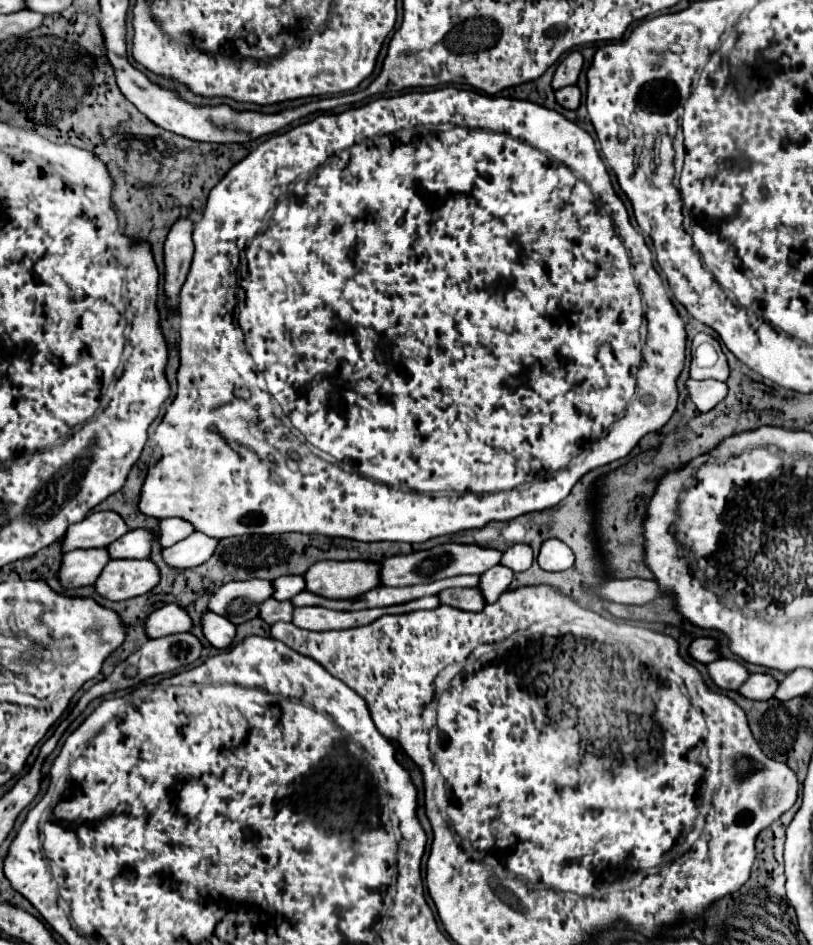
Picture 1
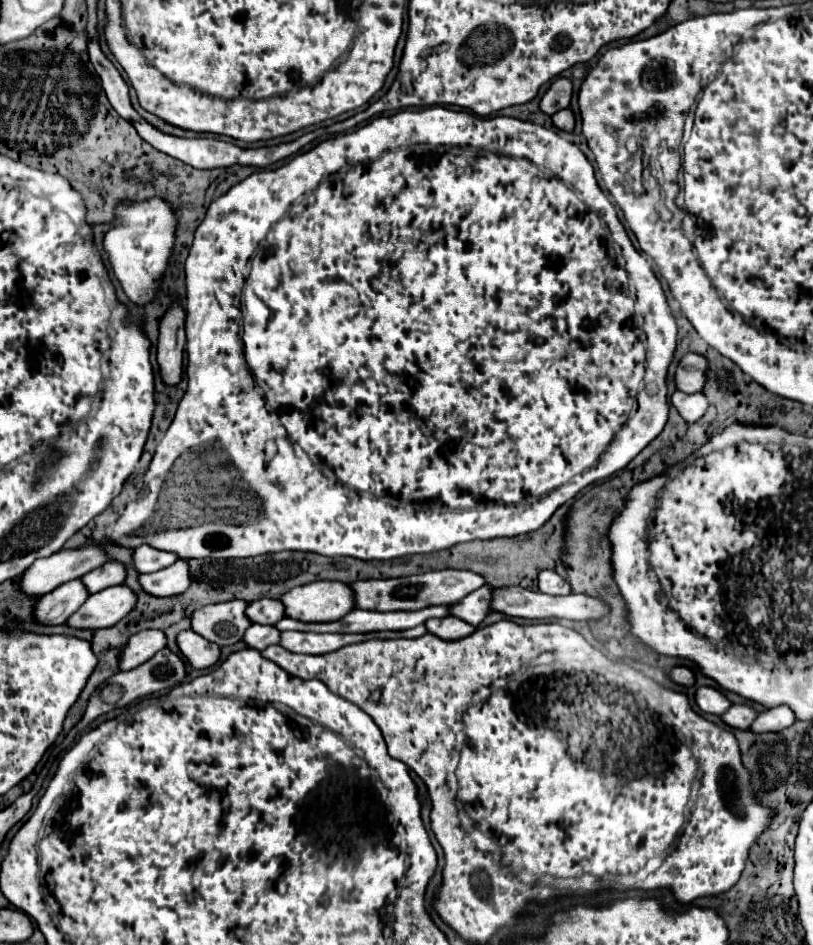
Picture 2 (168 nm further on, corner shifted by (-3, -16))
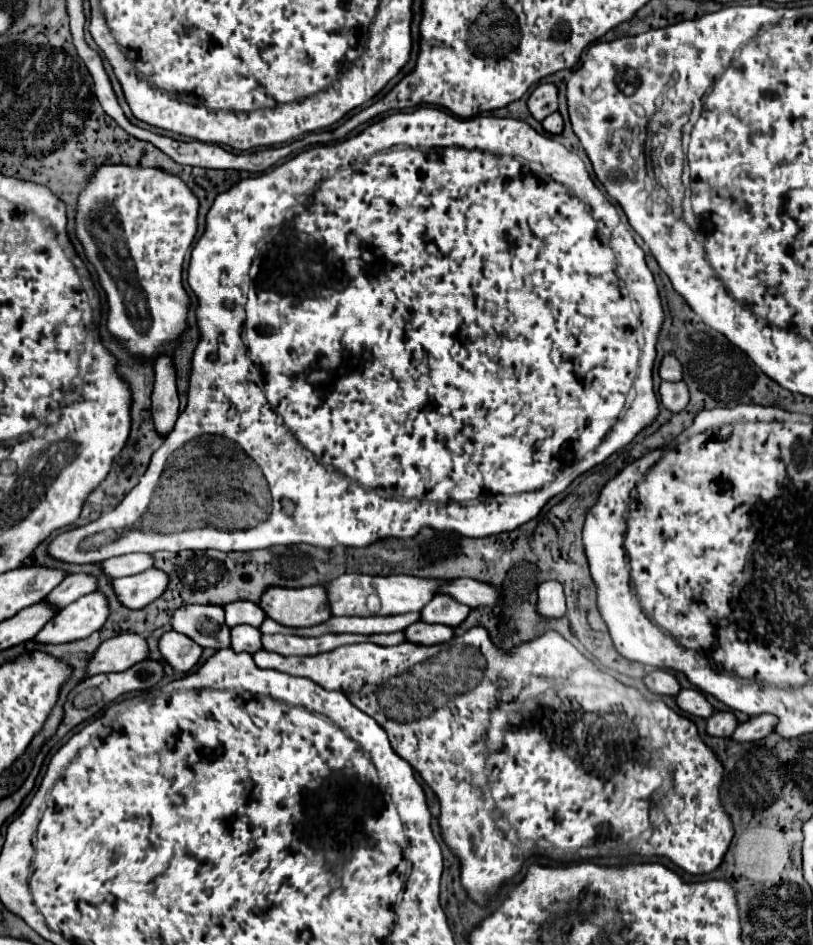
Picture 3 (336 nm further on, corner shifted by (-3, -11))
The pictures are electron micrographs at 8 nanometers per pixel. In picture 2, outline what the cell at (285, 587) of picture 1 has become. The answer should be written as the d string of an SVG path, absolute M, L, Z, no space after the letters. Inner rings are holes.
M270 598L254 600L246 608L246 616L250 616L250 622L254 624L274 626L278 620L284 618L284 606L280 600L270 600Z

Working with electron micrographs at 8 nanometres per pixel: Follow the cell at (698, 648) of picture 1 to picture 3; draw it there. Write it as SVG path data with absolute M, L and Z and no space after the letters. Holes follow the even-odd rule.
M662 669L648 673L648 675L644 677L644 683L648 685L650 691L660 693L660 695L678 695L678 691L680 691L678 679L676 679L672 673L662 671Z

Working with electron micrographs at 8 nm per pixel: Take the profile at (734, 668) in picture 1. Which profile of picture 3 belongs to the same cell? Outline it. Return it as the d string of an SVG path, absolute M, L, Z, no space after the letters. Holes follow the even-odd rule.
M682 689L676 697L676 703L682 711L686 711L690 715L696 715L696 717L708 719L714 713L714 707L708 703L704 693L698 691L698 689Z

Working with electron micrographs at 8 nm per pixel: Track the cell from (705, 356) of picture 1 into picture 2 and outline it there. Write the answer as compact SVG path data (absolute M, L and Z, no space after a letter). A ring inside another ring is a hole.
M686 354L676 368L674 382L680 392L702 392L702 386L706 382L706 358L698 354Z

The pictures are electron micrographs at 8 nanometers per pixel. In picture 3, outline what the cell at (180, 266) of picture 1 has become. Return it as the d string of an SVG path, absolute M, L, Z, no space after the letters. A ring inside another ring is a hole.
M158 355L154 361L156 381L152 393L152 417L156 431L168 435L178 419L178 389L176 389L176 367L168 355Z

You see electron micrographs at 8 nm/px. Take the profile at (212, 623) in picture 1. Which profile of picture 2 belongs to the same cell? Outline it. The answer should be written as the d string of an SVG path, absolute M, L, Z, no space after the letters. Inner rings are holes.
M184 630L176 636L176 644L180 648L182 658L192 666L192 668L210 668L218 662L220 656L220 646L208 642L206 638L198 636L196 632Z

